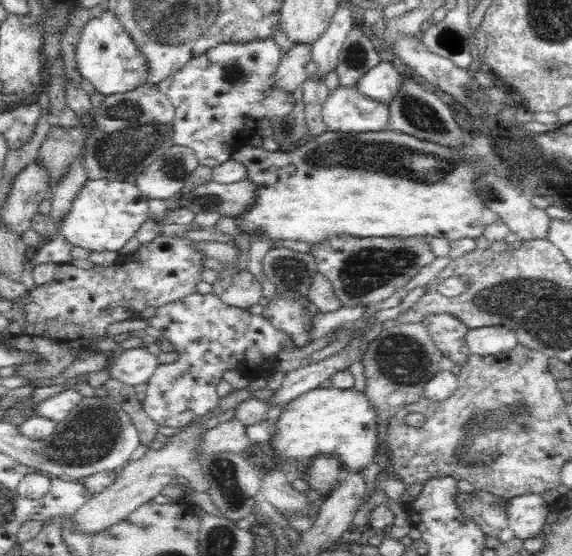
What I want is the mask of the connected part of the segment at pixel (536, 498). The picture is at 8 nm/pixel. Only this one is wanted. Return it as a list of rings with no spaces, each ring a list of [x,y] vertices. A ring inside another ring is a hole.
[[[526,493],[512,497],[507,504],[506,514],[509,526],[520,539],[534,537],[540,530],[545,527],[546,517],[549,515],[549,503],[543,499],[543,493]]]

